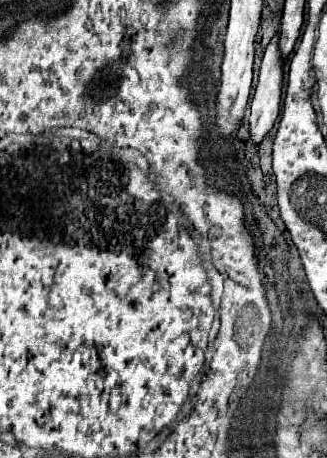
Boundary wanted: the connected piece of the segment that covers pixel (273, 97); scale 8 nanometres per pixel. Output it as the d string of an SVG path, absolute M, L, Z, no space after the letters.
M275 34L265 48L263 62L259 68L259 82L255 86L253 102L249 106L251 140L255 144L263 140L263 136L271 130L273 122L279 116L281 88L283 88L283 64L281 64L281 52L277 52L277 34Z

